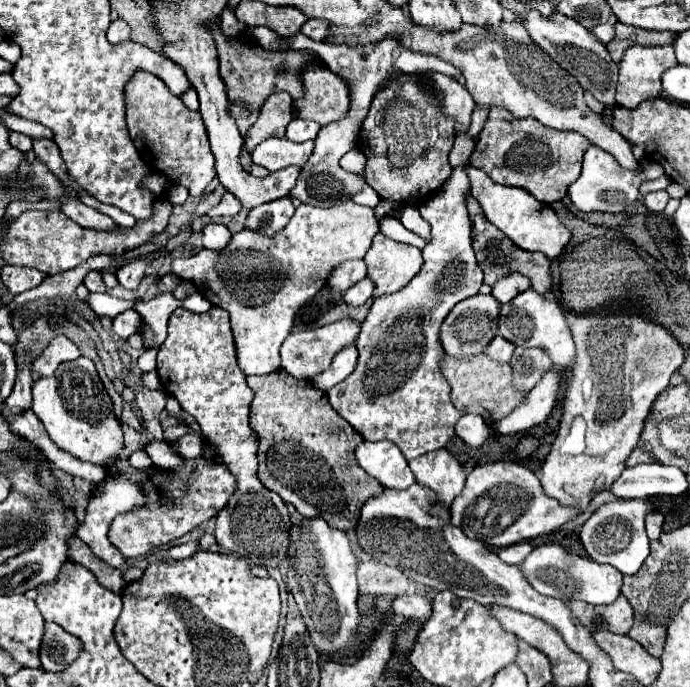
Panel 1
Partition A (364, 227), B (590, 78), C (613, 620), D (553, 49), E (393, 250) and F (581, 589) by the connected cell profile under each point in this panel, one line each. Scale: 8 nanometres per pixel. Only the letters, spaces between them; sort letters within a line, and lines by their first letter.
A
B D
C
E
F

